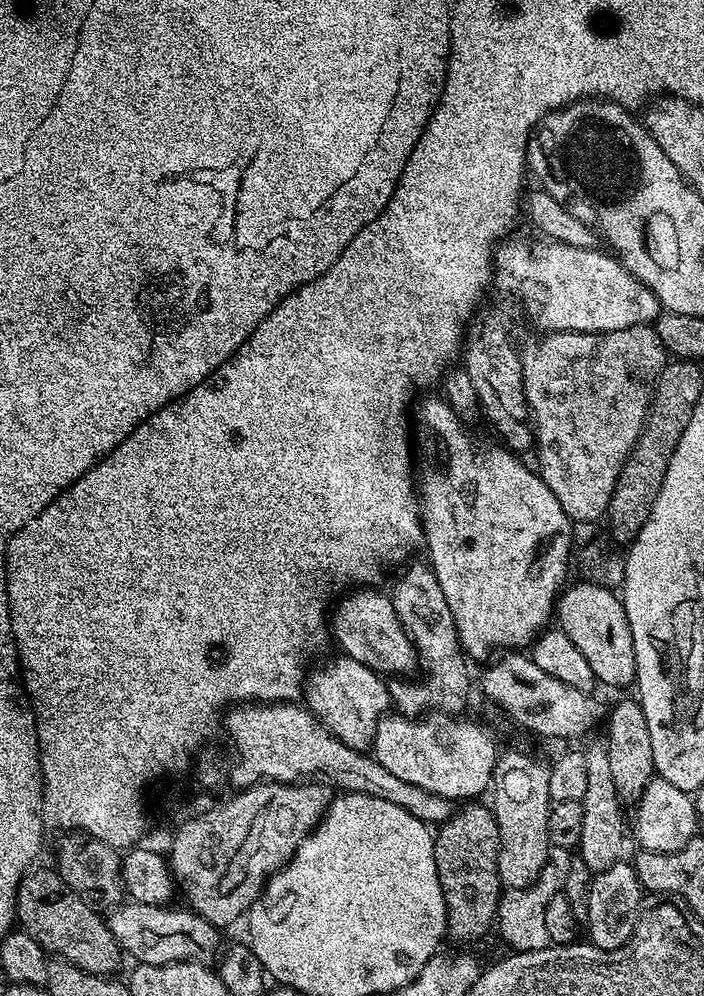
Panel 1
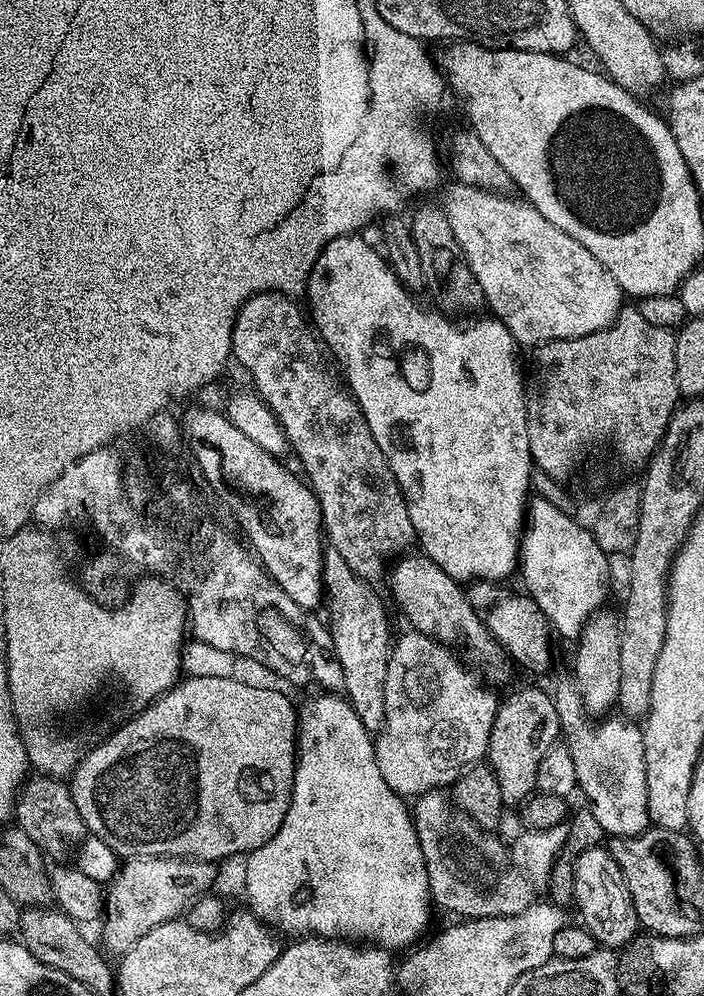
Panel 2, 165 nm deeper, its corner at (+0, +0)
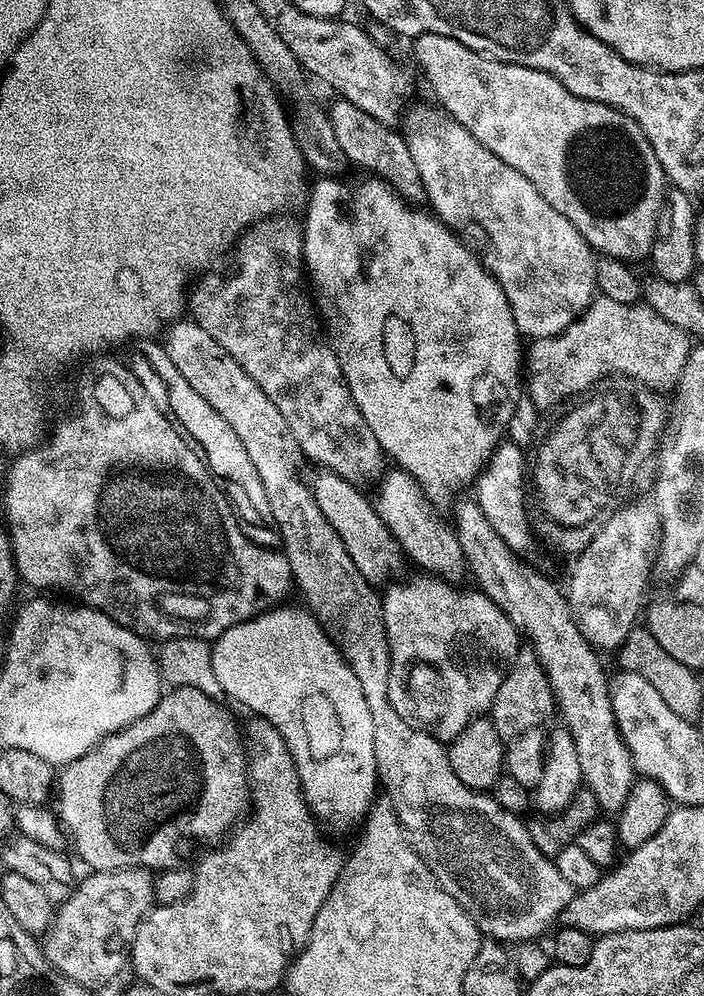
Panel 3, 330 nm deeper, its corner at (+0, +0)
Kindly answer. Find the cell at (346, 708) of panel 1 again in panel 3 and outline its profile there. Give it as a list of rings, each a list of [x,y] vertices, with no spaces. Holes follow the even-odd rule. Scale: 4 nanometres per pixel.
[[[100,356],[97,360],[92,360],[80,372],[80,377],[76,380],[76,409],[72,412],[69,420],[64,420],[60,424],[60,428],[53,427],[50,435],[43,443],[31,448],[29,452],[23,452],[21,456],[15,457],[11,461],[12,465],[8,468],[8,482],[4,486],[4,516],[8,537],[12,540],[12,553],[16,559],[16,571],[19,579],[24,580],[32,588],[53,588],[53,593],[63,594],[65,597],[71,598],[73,601],[85,604],[87,608],[98,610],[102,614],[106,614],[110,618],[114,618],[114,622],[118,622],[123,628],[128,628],[131,632],[136,632],[142,637],[151,638],[156,642],[173,640],[174,638],[198,638],[199,640],[207,640],[209,642],[222,635],[226,630],[230,630],[230,626],[241,624],[244,620],[252,620],[259,616],[261,612],[267,612],[269,608],[274,608],[285,603],[284,600],[291,592],[294,592],[294,581],[292,571],[290,570],[290,562],[284,557],[283,551],[275,548],[263,548],[254,542],[250,542],[250,538],[246,538],[246,534],[242,534],[242,526],[236,521],[236,515],[232,512],[230,502],[224,497],[224,491],[218,487],[212,480],[207,466],[198,458],[198,454],[194,454],[194,450],[190,450],[190,446],[186,446],[184,439],[178,434],[178,430],[174,430],[174,426],[166,418],[166,414],[162,414],[162,410],[158,410],[158,406],[154,406],[154,402],[150,402],[150,394],[146,394],[146,390],[142,390],[142,382],[138,382],[138,378],[132,373],[131,367],[127,363],[119,364],[116,360],[111,360],[108,356]]]

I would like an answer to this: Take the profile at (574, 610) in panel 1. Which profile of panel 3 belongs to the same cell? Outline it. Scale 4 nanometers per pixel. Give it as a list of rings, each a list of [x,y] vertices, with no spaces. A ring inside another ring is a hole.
[[[501,442],[496,451],[480,471],[474,485],[476,504],[486,514],[486,522],[494,526],[498,538],[510,546],[517,554],[528,554],[532,548],[532,528],[528,525],[528,516],[524,513],[524,455],[525,449],[511,442]]]

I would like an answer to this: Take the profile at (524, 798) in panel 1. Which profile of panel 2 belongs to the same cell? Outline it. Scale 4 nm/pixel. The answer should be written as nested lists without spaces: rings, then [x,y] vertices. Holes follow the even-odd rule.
[[[526,686],[499,701],[488,743],[488,764],[498,780],[505,805],[523,803],[536,787],[538,764],[546,751],[559,741],[562,729],[555,699],[534,687]]]

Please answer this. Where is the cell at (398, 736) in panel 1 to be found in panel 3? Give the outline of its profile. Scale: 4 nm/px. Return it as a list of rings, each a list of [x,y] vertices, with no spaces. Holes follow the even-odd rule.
[[[416,574],[413,580],[408,580],[405,584],[392,582],[383,589],[382,603],[384,605],[384,625],[386,626],[386,638],[388,639],[388,649],[390,650],[390,678],[388,679],[388,693],[390,694],[390,704],[410,726],[414,726],[423,732],[429,732],[435,740],[441,742],[451,742],[456,736],[466,730],[466,726],[476,717],[483,717],[489,711],[494,702],[494,696],[498,688],[502,685],[503,678],[508,672],[508,668],[517,652],[522,648],[522,637],[516,631],[516,627],[506,618],[506,614],[498,605],[488,597],[485,592],[473,590],[467,592],[455,583],[441,580],[431,574]]]

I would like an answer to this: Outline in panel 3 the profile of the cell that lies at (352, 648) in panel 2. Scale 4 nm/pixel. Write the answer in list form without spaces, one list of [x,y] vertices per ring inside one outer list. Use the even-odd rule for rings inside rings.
[[[185,318],[185,320],[178,321],[177,324],[175,322],[169,323],[166,331],[163,333],[162,343],[166,354],[170,358],[170,362],[174,362],[174,366],[178,366],[178,371],[182,373],[182,378],[186,378],[186,382],[190,382],[190,386],[194,386],[194,390],[198,390],[198,394],[202,394],[202,398],[206,398],[206,402],[210,402],[210,406],[214,406],[214,410],[218,410],[218,414],[222,414],[222,418],[226,418],[226,422],[230,422],[231,428],[234,429],[234,434],[238,434],[238,438],[242,438],[242,446],[246,446],[246,454],[250,454],[250,462],[254,462],[254,470],[258,470],[258,478],[262,478],[262,490],[266,490],[266,498],[270,502],[270,511],[274,514],[274,522],[280,531],[282,551],[284,557],[290,562],[290,570],[292,571],[295,587],[298,589],[298,592],[304,595],[305,601],[303,600],[303,603],[308,611],[319,620],[325,632],[332,637],[332,641],[340,649],[340,653],[346,658],[350,670],[354,670],[354,675],[362,686],[362,694],[366,697],[366,703],[368,709],[370,709],[370,719],[374,721],[376,775],[382,783],[383,791],[384,788],[388,791],[385,792],[387,799],[392,801],[392,809],[396,811],[396,817],[400,820],[400,825],[404,827],[404,832],[408,835],[408,841],[411,842],[412,849],[419,854],[422,862],[426,862],[430,874],[434,874],[434,878],[442,886],[442,890],[446,890],[446,894],[450,894],[450,898],[454,898],[454,902],[458,902],[458,906],[462,906],[462,910],[466,910],[466,914],[470,914],[470,918],[480,927],[481,933],[485,937],[501,942],[509,942],[508,940],[532,942],[540,938],[536,936],[542,935],[548,927],[551,929],[563,917],[564,911],[572,904],[573,886],[562,878],[555,859],[544,857],[542,852],[538,850],[533,838],[531,838],[531,834],[528,832],[527,823],[517,813],[510,810],[502,810],[502,806],[498,806],[496,799],[487,791],[476,791],[471,789],[470,786],[463,785],[461,779],[454,774],[453,767],[450,766],[447,747],[441,741],[435,740],[429,732],[423,732],[414,726],[410,726],[410,722],[406,722],[406,718],[402,718],[402,714],[398,714],[398,710],[394,710],[394,706],[390,704],[390,694],[388,693],[390,650],[388,649],[388,639],[386,638],[384,605],[381,593],[373,585],[369,584],[366,578],[362,578],[362,574],[358,574],[358,566],[354,566],[354,562],[350,562],[350,554],[346,554],[346,546],[342,546],[342,538],[338,538],[338,534],[334,534],[334,526],[330,526],[330,522],[326,522],[326,514],[322,514],[322,510],[318,510],[318,502],[314,502],[314,494],[309,481],[300,477],[302,453],[298,442],[294,438],[294,434],[290,434],[290,426],[286,426],[286,418],[282,418],[282,413],[278,411],[278,406],[274,406],[274,402],[270,402],[270,398],[266,398],[262,386],[258,386],[258,382],[254,382],[254,378],[250,378],[250,374],[246,374],[246,370],[242,370],[242,366],[238,366],[238,362],[234,362],[234,358],[230,358],[230,354],[226,354],[226,350],[222,350],[222,346],[218,346],[218,342],[214,342],[214,338],[210,338],[210,334],[206,334],[206,330],[202,330],[202,326],[198,326],[195,320]]]

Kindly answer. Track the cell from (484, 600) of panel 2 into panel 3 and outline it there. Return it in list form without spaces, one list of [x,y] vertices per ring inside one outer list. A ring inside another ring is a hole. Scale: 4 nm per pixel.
[[[398,467],[385,471],[375,489],[374,503],[382,522],[390,530],[390,534],[398,542],[401,552],[409,561],[417,564],[417,569],[427,570],[431,575],[449,582],[460,582],[466,576],[464,551],[458,542],[455,531],[448,528],[436,517],[437,509],[433,507],[424,494],[420,483],[409,472]]]

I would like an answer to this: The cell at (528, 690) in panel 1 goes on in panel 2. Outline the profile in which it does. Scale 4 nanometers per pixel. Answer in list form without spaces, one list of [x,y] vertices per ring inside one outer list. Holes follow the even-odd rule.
[[[412,554],[401,555],[395,561],[397,564],[391,565],[386,581],[388,580],[389,586],[392,587],[393,602],[400,607],[401,614],[412,623],[409,625],[415,631],[434,638],[438,643],[459,650],[469,665],[479,669],[485,681],[493,685],[506,683],[508,675],[514,671],[513,665],[504,655],[500,643],[490,634],[490,630],[486,630],[478,614],[474,614],[474,608],[470,606],[468,593],[462,587],[461,581],[446,574],[446,570],[442,570],[442,566],[435,564],[429,556],[408,555]]]

